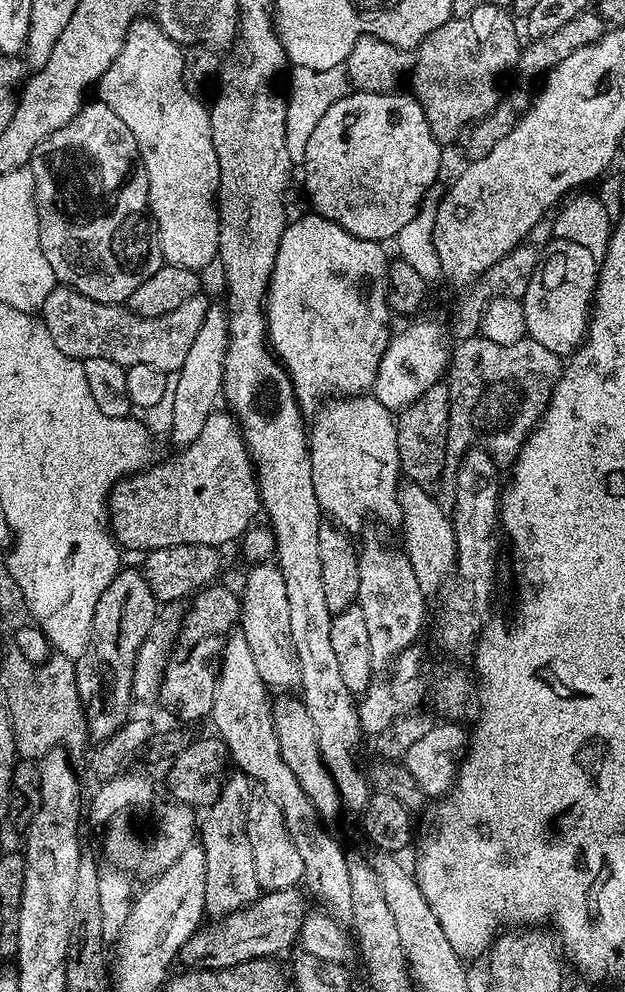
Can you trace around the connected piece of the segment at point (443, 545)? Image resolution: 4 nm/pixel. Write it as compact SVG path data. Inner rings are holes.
M404 482L400 486L400 524L402 529L404 528L402 548L408 553L410 566L414 566L414 576L418 578L418 586L425 598L435 597L443 588L445 580L456 571L456 539L452 517L442 510L435 495L425 485Z

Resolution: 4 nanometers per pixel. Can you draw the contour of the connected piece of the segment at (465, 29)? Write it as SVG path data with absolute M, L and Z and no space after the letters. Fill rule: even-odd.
M478 6L478 10L474 10L469 16L447 20L445 24L438 26L438 30L426 34L423 42L414 49L416 61L410 73L410 92L416 97L418 106L422 106L422 114L426 114L426 122L430 122L433 138L442 146L454 143L468 127L469 131L486 119L500 103L500 75L515 65L522 47L522 39L520 40L519 34L516 33L515 22L517 23L509 9Z

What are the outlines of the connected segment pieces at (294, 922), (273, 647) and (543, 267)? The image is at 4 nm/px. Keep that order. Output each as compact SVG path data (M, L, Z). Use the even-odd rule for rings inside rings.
M294 887L283 888L277 892L264 892L248 907L241 908L228 916L223 916L215 922L205 923L197 928L194 934L190 934L190 938L182 946L178 957L179 963L184 963L181 965L188 970L194 968L233 968L235 964L241 964L247 960L279 957L279 952L284 952L291 944L297 943L300 927L306 918L305 893L303 891L300 893L300 891L299 887Z
M275 562L253 564L247 569L248 581L244 584L240 601L240 623L242 635L250 642L254 654L254 666L262 674L262 682L269 689L292 688L300 683L300 667L290 634L290 602L286 599L286 582Z
M555 238L549 241L544 249L539 249L536 269L522 298L526 314L526 336L546 346L546 350L555 356L568 358L584 343L588 334L588 317L596 291L598 260L577 242Z

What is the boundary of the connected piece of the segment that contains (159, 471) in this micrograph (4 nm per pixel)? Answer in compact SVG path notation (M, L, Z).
M212 412L210 418L206 418L206 426L202 426L202 434L198 434L194 442L175 454L177 456L173 460L164 460L156 465L153 463L147 470L126 476L112 487L112 493L108 495L108 515L112 535L121 549L128 551L129 548L132 552L147 554L158 548L173 548L183 544L225 546L231 540L239 541L253 527L255 520L252 519L261 515L256 469L252 467L244 433L240 431L240 425L231 412Z

